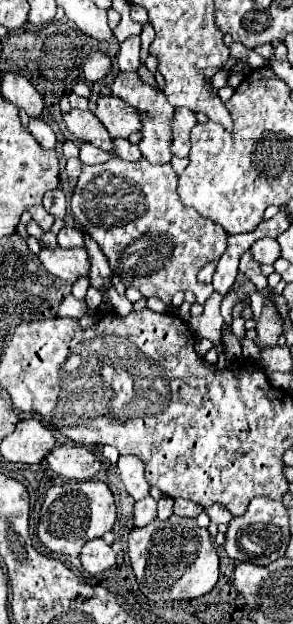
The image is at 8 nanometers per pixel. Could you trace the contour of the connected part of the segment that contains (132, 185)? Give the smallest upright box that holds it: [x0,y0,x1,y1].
[71,155,227,305]

